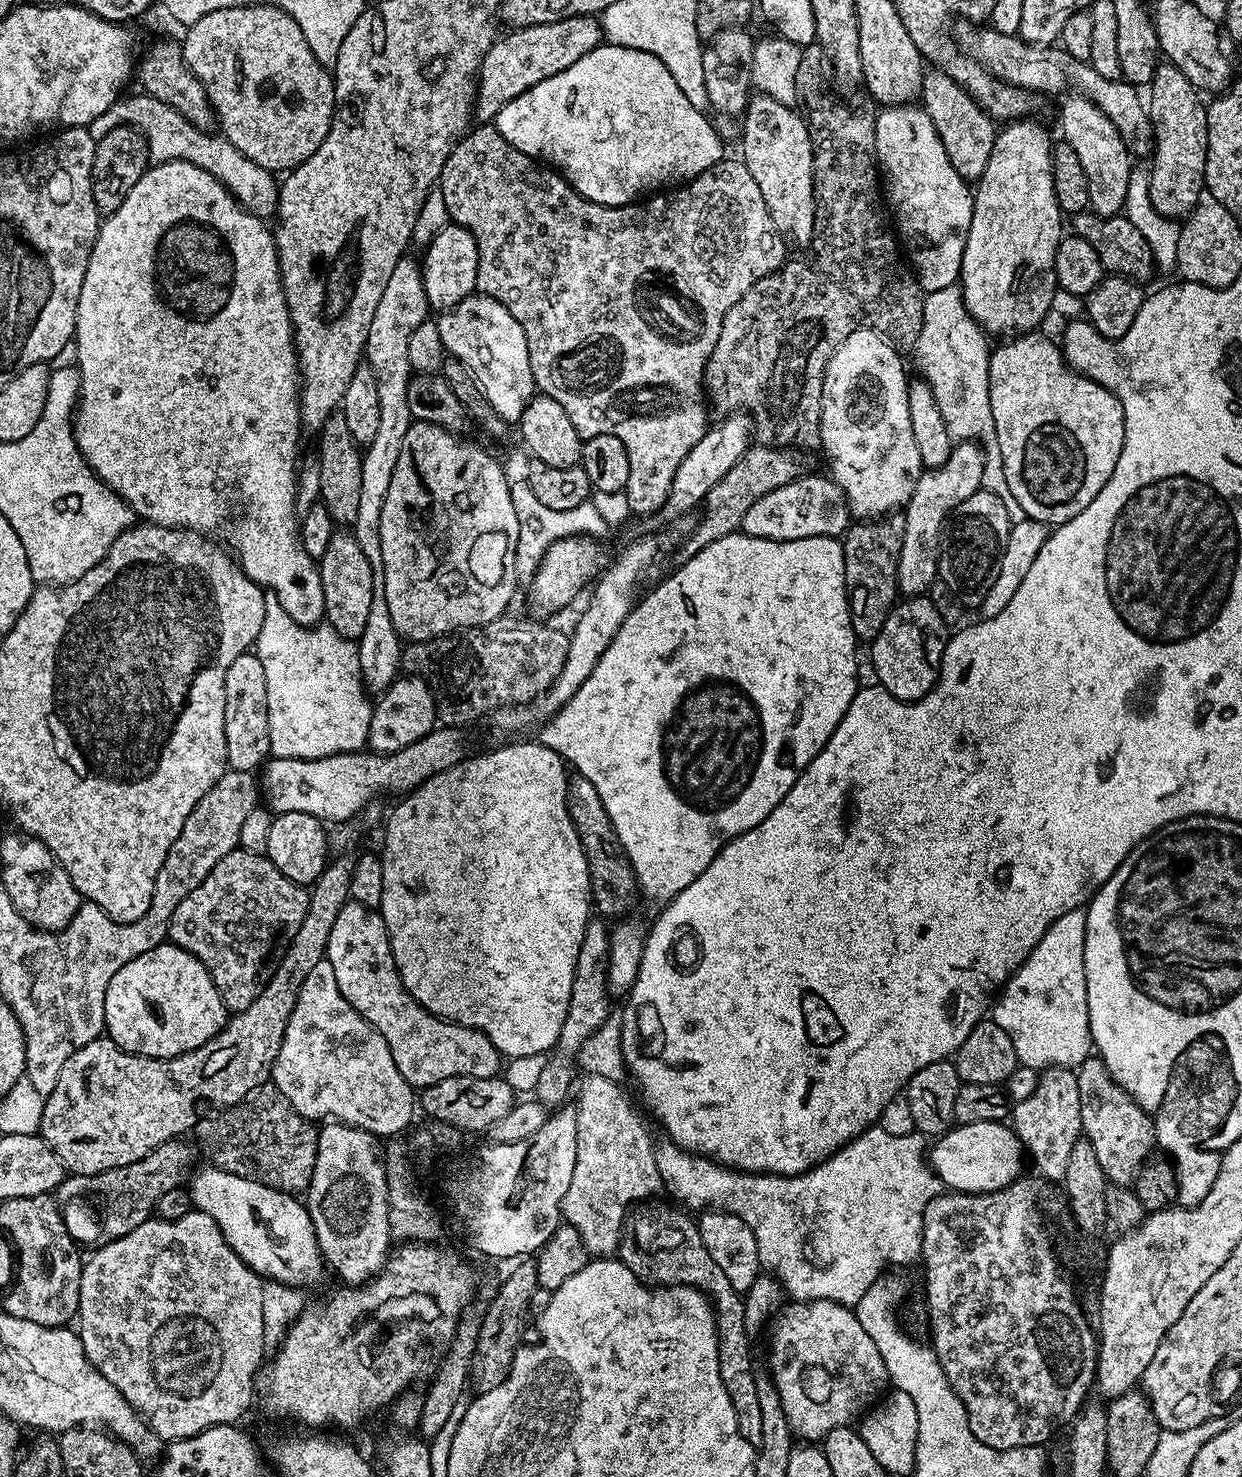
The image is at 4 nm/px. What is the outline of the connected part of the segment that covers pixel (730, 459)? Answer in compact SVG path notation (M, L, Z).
M735 411L718 426L709 427L697 445L686 454L682 466L672 483L672 489L662 509L662 516L672 520L683 512L701 505L710 488L715 485L738 462L745 450L751 445L754 425L752 417L743 411Z

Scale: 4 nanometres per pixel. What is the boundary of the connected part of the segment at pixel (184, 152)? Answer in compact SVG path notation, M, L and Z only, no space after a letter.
M147 94L139 95L125 95L105 112L98 114L98 118L94 118L91 124L87 125L90 135L99 138L115 128L131 126L144 136L145 142L148 143L149 157L153 161L183 160L186 164L198 166L214 178L218 178L218 182L222 182L228 188L240 207L261 218L275 217L280 189L277 177L273 173L258 166L258 162L246 158L246 154L242 154L242 150L235 148L223 135L208 136L212 134L203 128L193 126L166 102L158 102Z

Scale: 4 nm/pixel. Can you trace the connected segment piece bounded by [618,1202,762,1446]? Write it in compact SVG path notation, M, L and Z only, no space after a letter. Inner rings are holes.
M641 1202L629 1211L620 1231L618 1259L636 1276L656 1286L686 1284L708 1297L716 1313L718 1338L718 1370L722 1370L722 1386L730 1394L738 1430L746 1442L759 1446L762 1442L762 1409L758 1403L757 1373L752 1372L752 1344L746 1330L744 1298L730 1286L726 1274L710 1258L702 1242L700 1225L685 1209L660 1202Z

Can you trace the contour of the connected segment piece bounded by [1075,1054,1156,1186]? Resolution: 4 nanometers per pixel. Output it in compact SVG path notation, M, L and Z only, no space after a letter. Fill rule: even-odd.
M1093 1054L1086 1057L1080 1063L1080 1067L1075 1069L1075 1073L1078 1078L1078 1095L1082 1101L1083 1139L1088 1140L1090 1146L1094 1146L1098 1166L1102 1166L1109 1184L1131 1185L1135 1181L1140 1167L1144 1165L1149 1156L1153 1155L1156 1148L1156 1125L1153 1117L1145 1112L1142 1106L1138 1106L1138 1102L1134 1102L1130 1098L1130 1094L1126 1094L1126 1090L1122 1090L1122 1086L1118 1086L1112 1081L1112 1075L1104 1068L1104 1063L1101 1062L1099 1055Z

